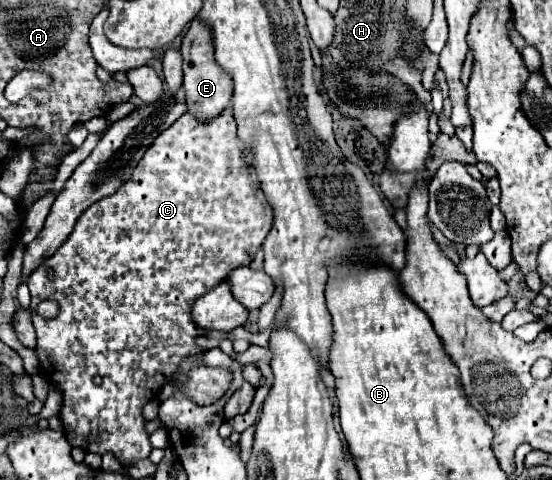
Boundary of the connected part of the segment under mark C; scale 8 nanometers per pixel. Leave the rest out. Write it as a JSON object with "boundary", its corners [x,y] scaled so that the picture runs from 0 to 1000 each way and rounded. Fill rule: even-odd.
{"boundary":[[[409,223],[409,231],[402,231],[402,240],[388,240],[388,248],[373,248],[373,256],[366,256],[366,248],[359,248],[355,240],[333,235],[330,248],[322,248],[293,281],[286,281],[286,290],[279,290],[279,298],[268,306],[268,315],[261,319],[261,327],[239,356],[239,369],[228,381],[221,381],[221,390],[207,406],[188,410],[185,419],[159,431],[141,452],[141,465],[138,465],[134,481],[127,485],[123,502],[51,577],[47,590],[54,598],[58,635],[69,635],[72,627],[91,623],[91,627],[101,627],[109,640],[109,652],[101,665],[83,665],[83,660],[62,652],[58,669],[62,669],[65,698],[69,698],[69,719],[65,719],[65,740],[72,752],[69,781],[83,798],[91,798],[91,790],[94,790],[94,798],[105,802],[112,815],[109,873],[116,885],[116,906],[130,931],[145,931],[156,944],[181,944],[181,948],[199,940],[221,965],[246,965],[272,948],[275,927],[272,927],[272,902],[264,898],[268,877],[257,865],[261,844],[272,831],[279,831],[297,802],[319,794],[319,781],[322,781],[333,748],[362,752],[366,740],[373,735],[373,727],[362,727],[351,710],[359,698],[373,698],[373,685],[366,685],[366,681],[359,685],[351,677],[351,669],[344,665],[344,640],[351,635],[351,627],[359,619],[373,615],[373,606],[380,606],[395,590],[409,585],[409,573],[417,573],[413,569],[417,556],[453,552],[453,544],[460,540],[464,523],[475,515],[475,506],[496,465],[496,444],[489,440],[489,427],[482,423],[482,410],[475,406],[475,394],[467,390],[467,373],[460,373],[460,352],[442,335],[442,310],[446,310],[446,302],[428,281],[420,223]],[[174,781],[185,785],[181,802],[170,798]]]}

